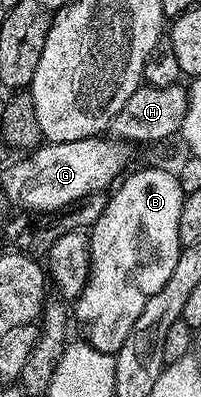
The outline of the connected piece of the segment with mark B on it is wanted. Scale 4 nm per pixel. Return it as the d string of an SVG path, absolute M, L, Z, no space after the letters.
M143 168L140 172L133 172L124 175L118 187L107 196L107 205L101 218L97 218L89 230L91 273L85 290L73 304L73 320L74 323L75 320L79 323L79 328L83 331L82 339L97 350L112 354L119 352L129 338L129 330L133 330L133 322L141 318L145 302L153 298L153 294L157 294L165 282L169 282L169 274L173 274L181 251L179 231L185 193L179 185L178 175L174 171L166 172L163 168Z

